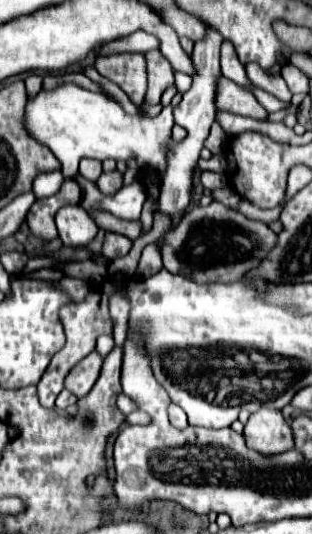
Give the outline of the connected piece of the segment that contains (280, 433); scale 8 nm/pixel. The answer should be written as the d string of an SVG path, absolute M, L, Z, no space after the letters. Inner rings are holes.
M257 410L249 416L243 432L247 444L261 454L277 454L293 448L293 432L279 410Z

